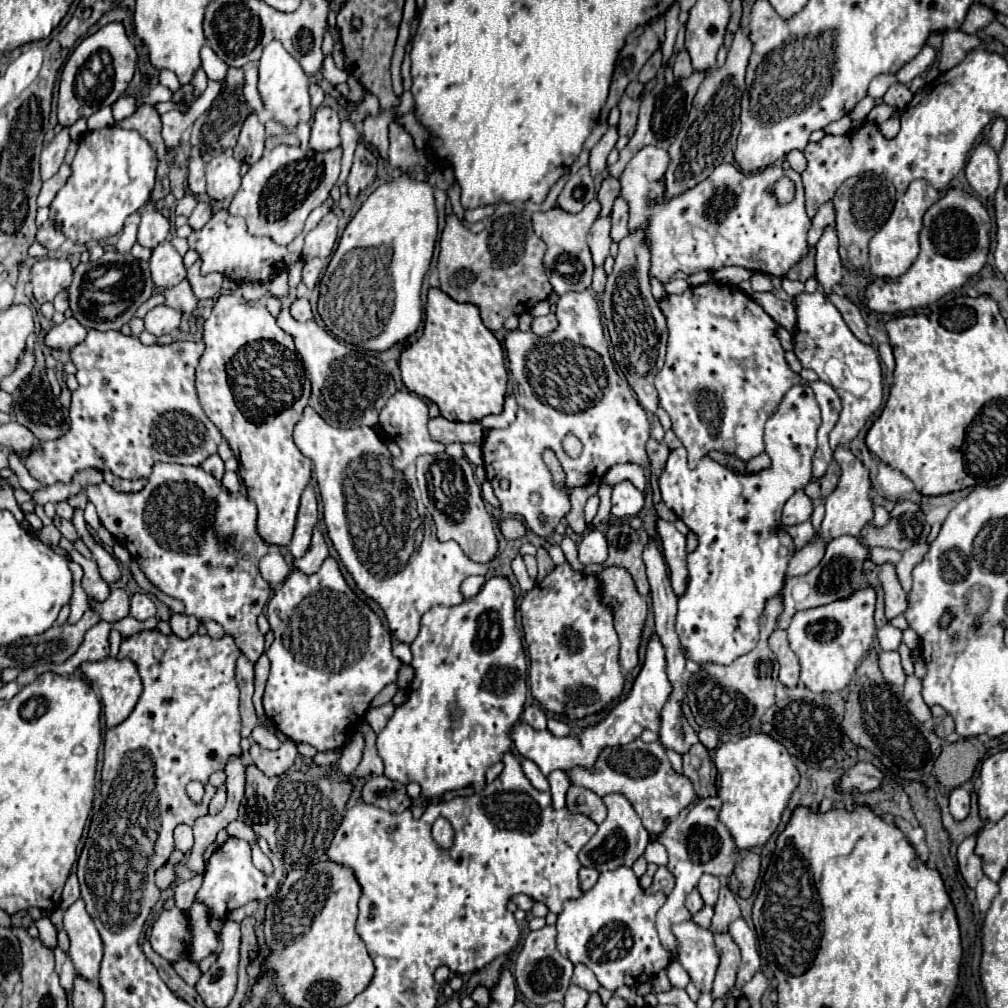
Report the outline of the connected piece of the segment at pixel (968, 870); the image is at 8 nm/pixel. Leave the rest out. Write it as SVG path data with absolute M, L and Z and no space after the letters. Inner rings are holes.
M971 834L969 838L965 838L957 850L957 862L959 862L959 870L963 874L963 878L967 880L967 884L971 888L975 888L975 884L981 880L983 876L983 870L981 870L981 864L983 860L975 854L975 842L977 842L977 834Z

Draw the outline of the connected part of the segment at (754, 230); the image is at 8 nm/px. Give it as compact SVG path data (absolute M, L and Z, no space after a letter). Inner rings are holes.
M645 146L639 150L631 162L627 164L625 172L621 174L621 194L629 202L629 230L635 230L637 226L645 224L647 220L647 244L651 250L651 276L655 276L659 282L669 282L669 278L681 270L685 274L695 274L701 270L719 270L723 266L743 266L747 270L759 270L769 276L783 278L801 258L807 256L807 230L811 226L811 220L805 214L805 200L803 200L803 186L801 176L791 170L787 164L773 164L765 168L765 172L757 174L743 174L735 164L721 164L713 170L709 178L705 178L695 188L687 190L685 194L663 200L663 170L669 164L667 150ZM787 176L795 184L795 198L787 204L779 204L773 190L777 180ZM647 196L655 196L655 206L647 208Z

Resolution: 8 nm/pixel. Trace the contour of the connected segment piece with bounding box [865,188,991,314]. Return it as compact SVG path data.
M959 188L947 190L945 196L925 212L923 230L919 234L921 252L913 266L899 278L875 278L865 290L867 306L873 312L895 314L929 306L955 288L961 288L965 280L977 274L987 262L989 230L991 218L977 198Z

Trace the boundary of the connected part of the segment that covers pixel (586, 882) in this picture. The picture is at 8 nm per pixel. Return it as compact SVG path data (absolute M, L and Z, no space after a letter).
M581 868L579 870L579 878L581 878L581 886L583 890L591 890L599 878L599 872L597 870L591 870L591 868Z

